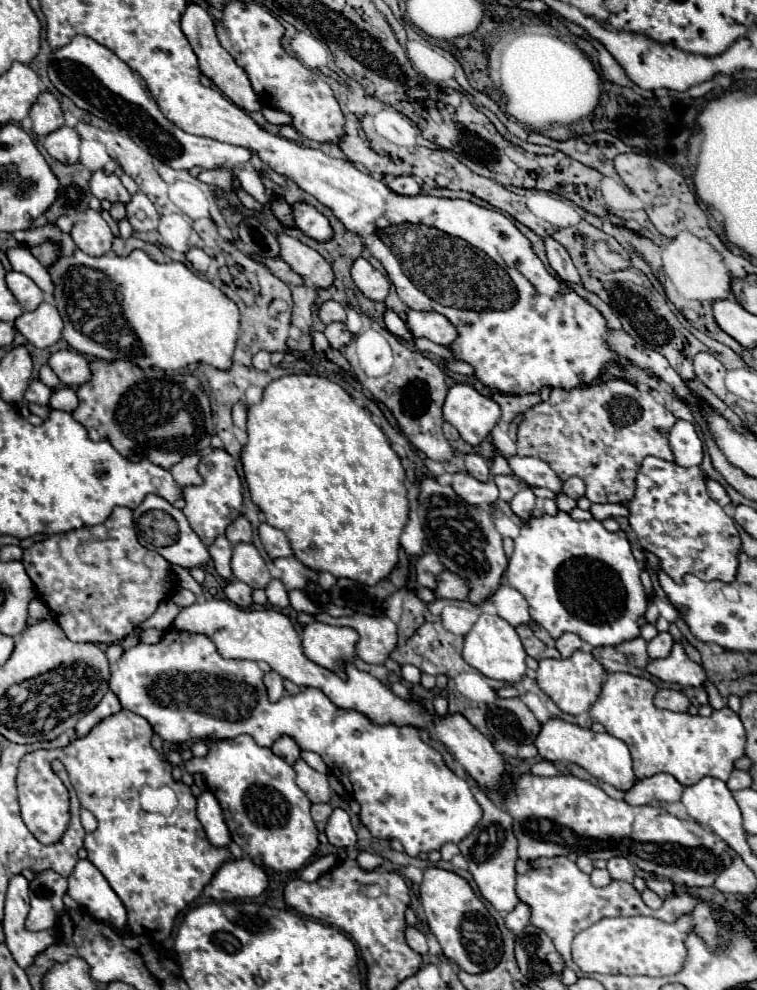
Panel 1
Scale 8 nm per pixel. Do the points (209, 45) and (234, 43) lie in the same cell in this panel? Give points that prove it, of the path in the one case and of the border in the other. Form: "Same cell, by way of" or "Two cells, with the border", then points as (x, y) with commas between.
Two cells, with the border (214, 22), (215, 32), (221, 46), (245, 70), (245, 74), (249, 77), (249, 82), (251, 82), (255, 94), (257, 94), (263, 105)

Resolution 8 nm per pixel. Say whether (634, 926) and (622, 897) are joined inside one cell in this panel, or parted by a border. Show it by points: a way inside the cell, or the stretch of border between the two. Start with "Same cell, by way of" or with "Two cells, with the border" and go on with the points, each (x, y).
Two cells, with the border (592, 926), (603, 918), (637, 917), (640, 915), (653, 917), (666, 923), (674, 922)

